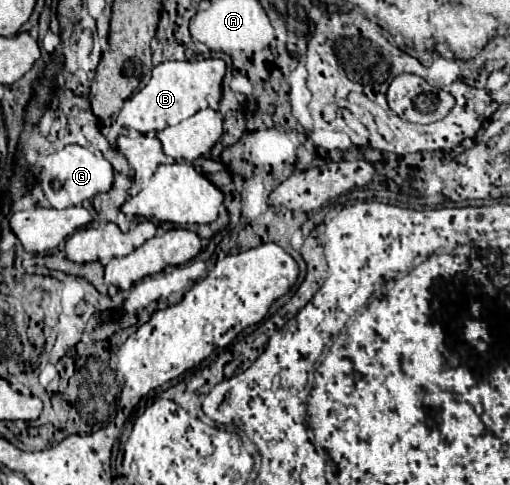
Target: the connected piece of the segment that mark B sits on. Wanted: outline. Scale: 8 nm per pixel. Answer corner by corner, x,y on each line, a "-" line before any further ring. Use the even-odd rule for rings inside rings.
218,58
162,62
152,68
150,82
124,102
120,110
120,120
126,128
134,128
138,132
160,132
166,126
174,126
190,118
196,110
208,108
208,98
220,100
224,72
226,64

